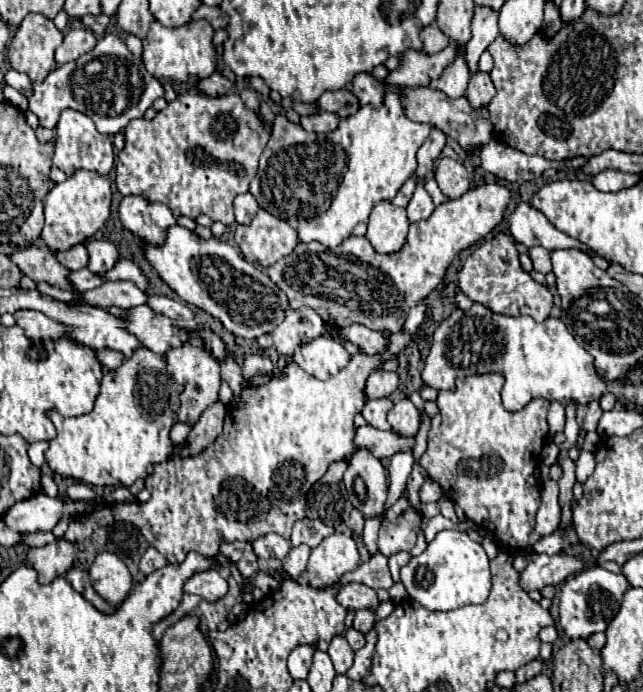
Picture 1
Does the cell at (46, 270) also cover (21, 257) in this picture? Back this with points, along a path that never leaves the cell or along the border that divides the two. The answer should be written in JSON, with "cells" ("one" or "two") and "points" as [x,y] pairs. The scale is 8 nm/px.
{"cells":"one","points":[[40,267]]}

